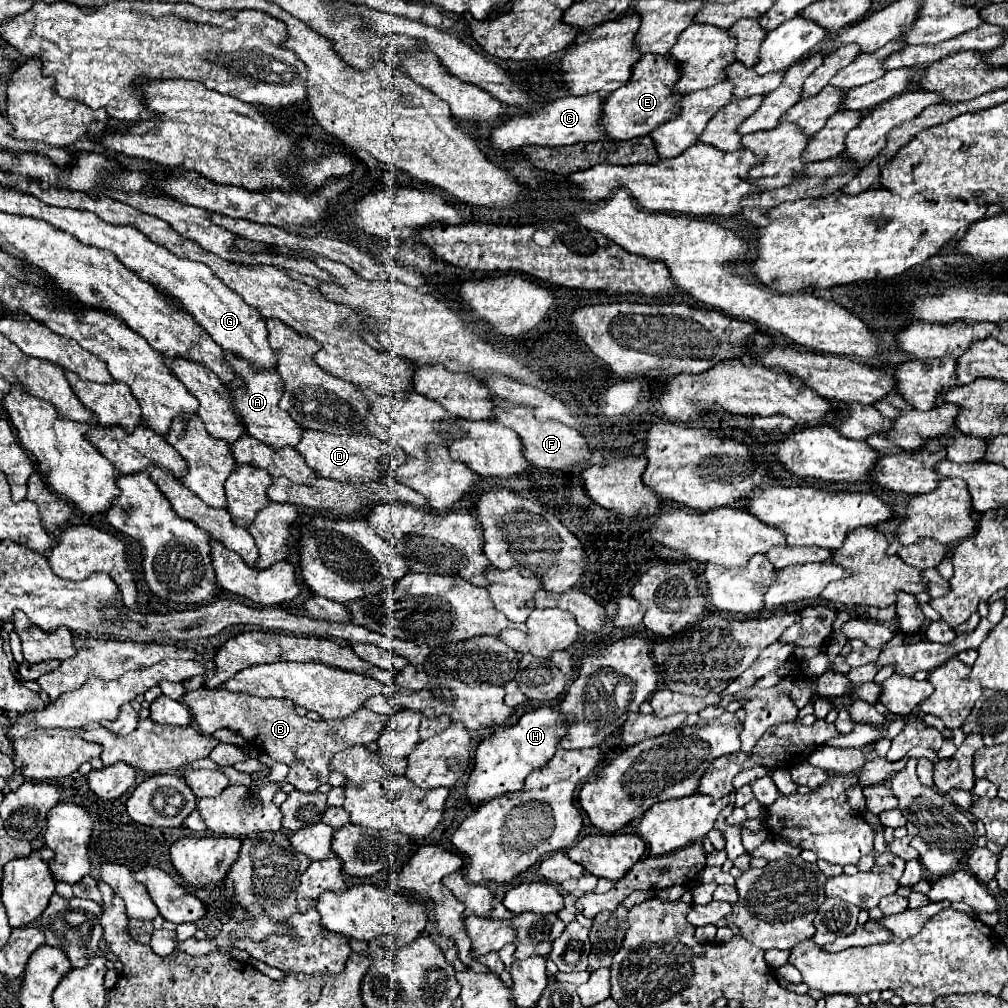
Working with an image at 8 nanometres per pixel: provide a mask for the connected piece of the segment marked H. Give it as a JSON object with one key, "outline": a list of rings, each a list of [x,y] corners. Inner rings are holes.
{"outline":[[[538,706],[526,710],[514,724],[498,728],[490,738],[482,740],[476,748],[474,768],[470,772],[466,794],[470,802],[488,802],[506,792],[516,792],[522,788],[524,778],[546,764],[558,750],[558,740],[566,736],[566,720],[556,706]]]}

